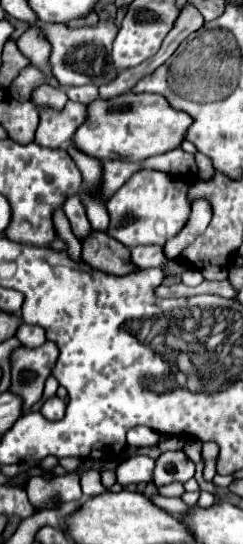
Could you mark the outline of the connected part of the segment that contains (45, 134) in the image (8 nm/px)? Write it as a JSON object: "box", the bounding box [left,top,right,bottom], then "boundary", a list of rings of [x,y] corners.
{"box":[38,100,84,148],"boundary":[[[68,100],[68,104],[62,110],[40,106],[38,114],[38,144],[60,148],[70,144],[72,130],[76,130],[76,126],[84,122],[84,104]]]}

